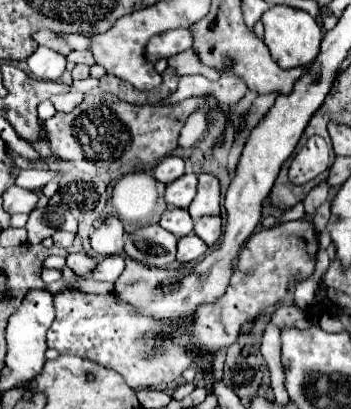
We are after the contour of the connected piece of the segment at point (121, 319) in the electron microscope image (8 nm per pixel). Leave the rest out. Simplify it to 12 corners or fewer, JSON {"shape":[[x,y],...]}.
{"shape":[[309,219],[253,233],[227,295],[191,327],[111,293],[55,295],[47,347],[113,369],[131,389],[173,383],[315,271]]}

